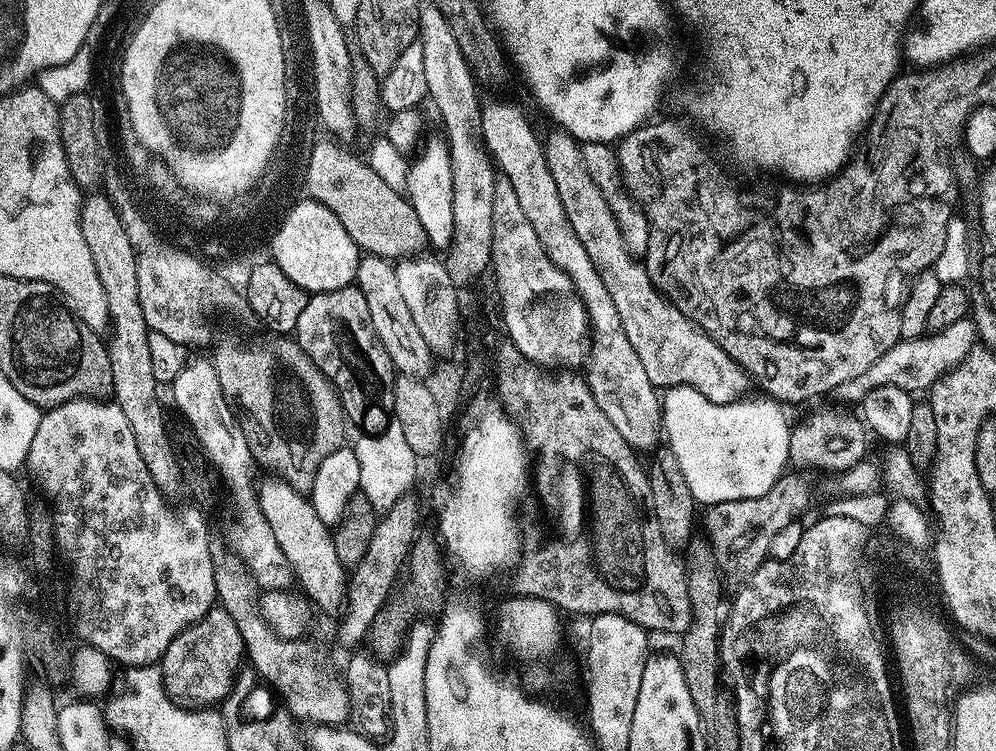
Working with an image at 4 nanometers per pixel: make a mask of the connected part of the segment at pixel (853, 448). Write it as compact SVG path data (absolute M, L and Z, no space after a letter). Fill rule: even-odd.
M847 407L816 408L809 416L791 425L788 434L788 459L797 469L817 468L825 474L844 472L863 461L869 454L870 433L859 415L847 412Z

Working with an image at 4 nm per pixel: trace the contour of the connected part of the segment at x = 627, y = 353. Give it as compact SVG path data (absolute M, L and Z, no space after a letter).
M504 100L485 103L481 112L482 138L492 155L492 163L518 196L522 214L526 214L530 226L534 226L534 234L538 234L550 262L554 262L558 270L568 275L588 312L590 347L586 361L586 379L595 402L598 402L606 418L614 422L618 434L626 438L633 450L655 449L662 440L661 397L657 388L646 378L646 370L642 370L642 362L638 362L638 354L634 354L629 339L622 330L618 312L614 310L614 302L611 301L606 286L602 286L594 264L590 262L586 250L582 250L582 242L578 242L578 236L568 225L562 202L558 198L558 190L554 190L554 178L550 178L550 170L546 166L541 137L536 137L523 110Z

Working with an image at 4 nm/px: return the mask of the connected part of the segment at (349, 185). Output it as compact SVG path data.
M317 139L312 148L303 182L303 187L308 188L307 195L336 216L346 228L346 234L354 238L361 253L383 256L391 261L423 253L428 244L428 235L426 230L422 230L418 214L414 214L410 201L401 193L390 190L390 186L374 174L368 163L340 145L343 143L327 139Z

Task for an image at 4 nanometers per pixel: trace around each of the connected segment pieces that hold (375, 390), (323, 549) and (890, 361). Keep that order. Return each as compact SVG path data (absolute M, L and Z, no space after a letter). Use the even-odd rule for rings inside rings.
M349 286L342 290L330 290L309 295L306 310L298 317L298 326L294 333L296 345L303 350L322 370L322 374L335 388L340 404L344 407L347 423L352 424L365 436L377 436L386 430L386 426L394 419L394 386L397 373L394 371L386 350L380 345L380 339L374 334L374 326L370 322L370 310L366 310L366 298L362 298L362 290Z
M267 479L261 484L259 481L256 501L282 554L286 554L286 562L292 568L295 583L322 612L339 613L345 602L346 569L338 562L338 554L334 554L329 525L318 518L311 499L305 493L294 490L294 486L285 480Z
M970 318L954 322L954 326L941 332L919 336L917 340L900 340L886 354L882 354L882 358L878 358L878 362L874 362L870 370L858 374L858 378L850 378L850 382L842 382L842 386L835 390L835 399L840 399L837 400L840 402L859 402L878 386L898 386L898 390L913 394L927 393L949 372L955 371L971 355L977 344L976 323Z

